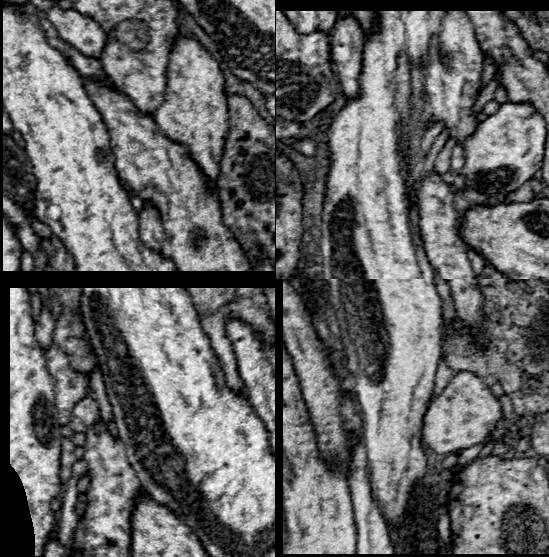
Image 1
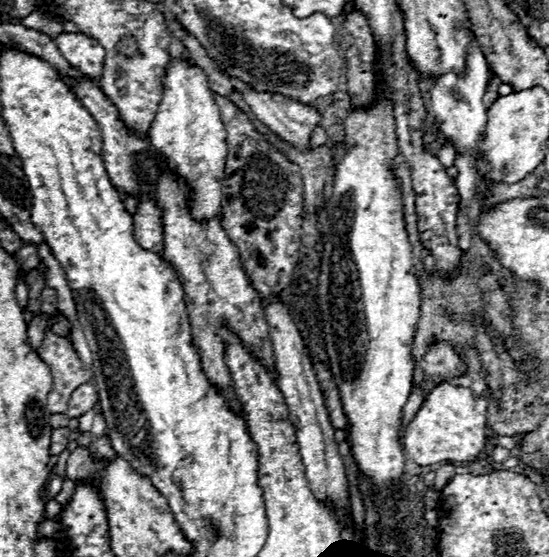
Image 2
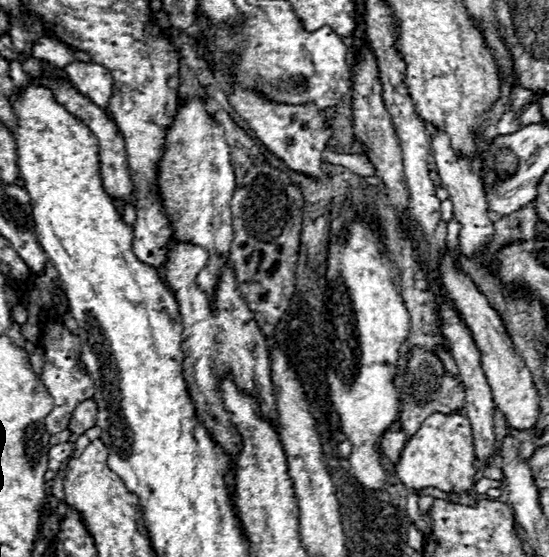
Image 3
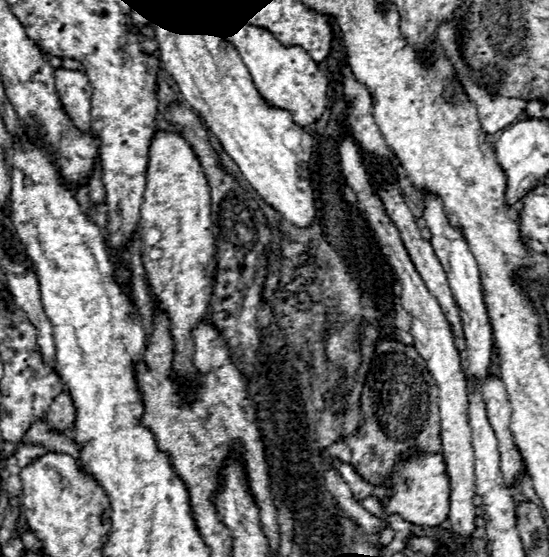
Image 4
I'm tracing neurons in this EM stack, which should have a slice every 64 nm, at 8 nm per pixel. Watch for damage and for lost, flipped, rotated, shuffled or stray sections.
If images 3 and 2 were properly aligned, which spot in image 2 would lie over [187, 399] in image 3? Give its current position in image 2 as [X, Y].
[198, 379]

